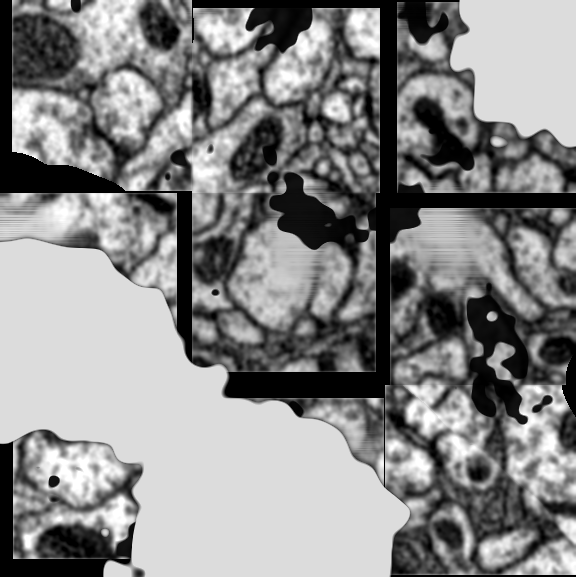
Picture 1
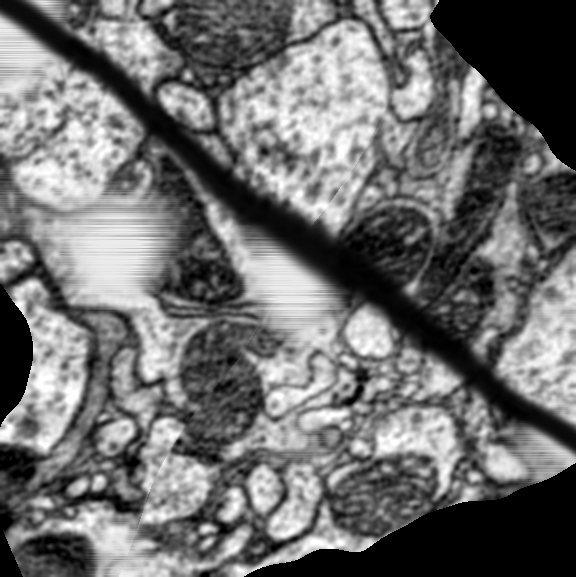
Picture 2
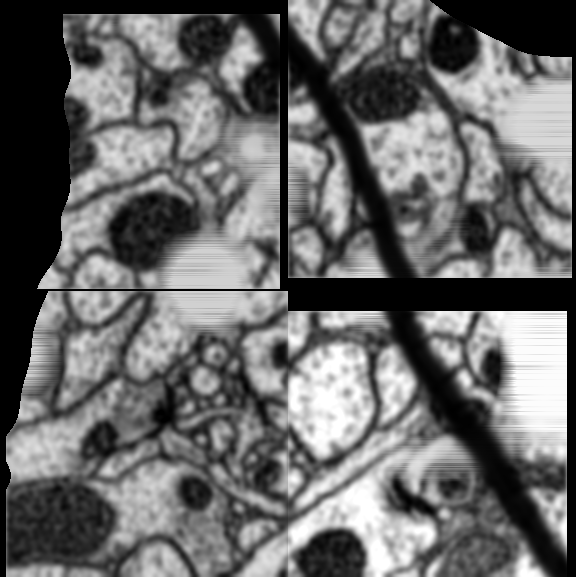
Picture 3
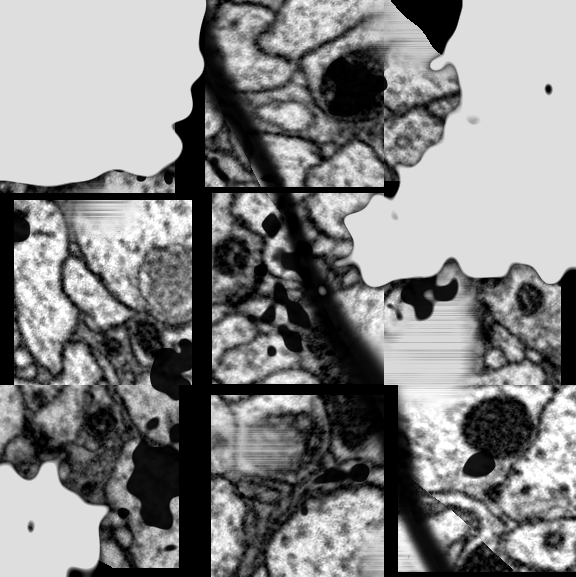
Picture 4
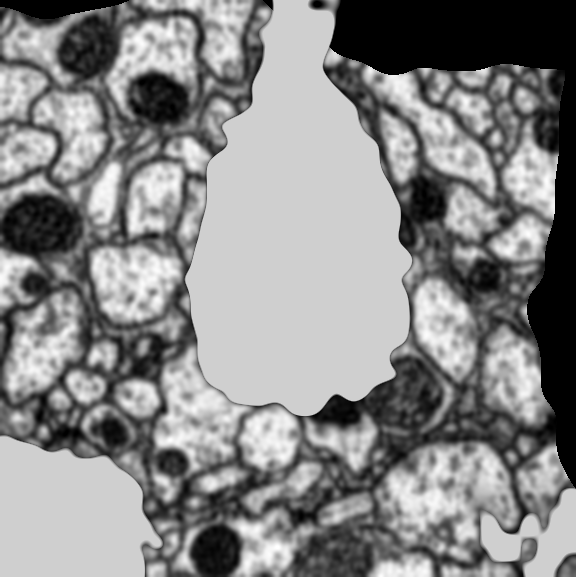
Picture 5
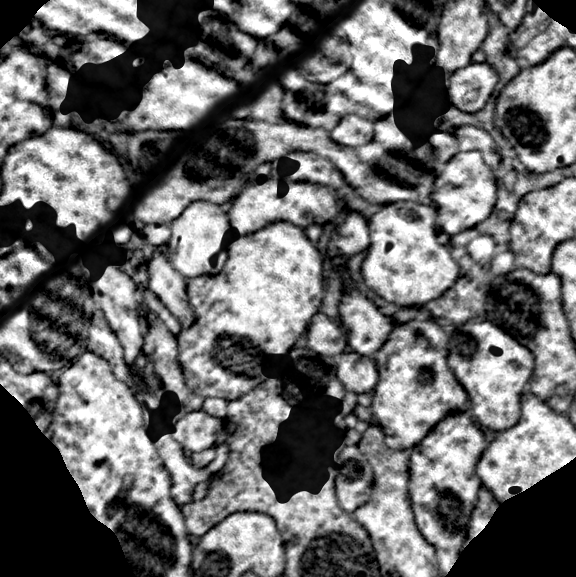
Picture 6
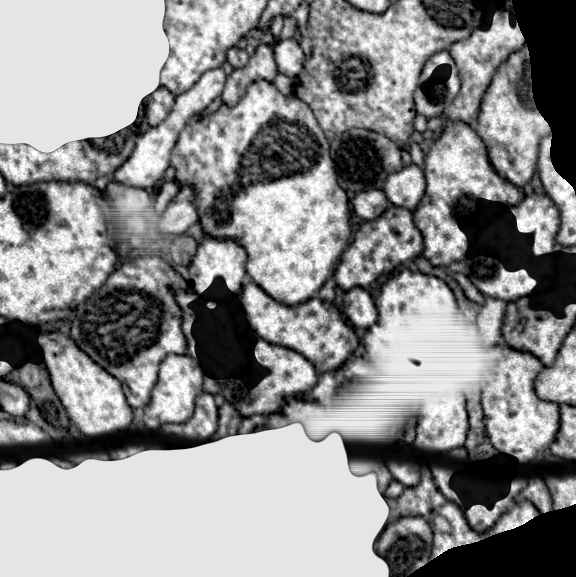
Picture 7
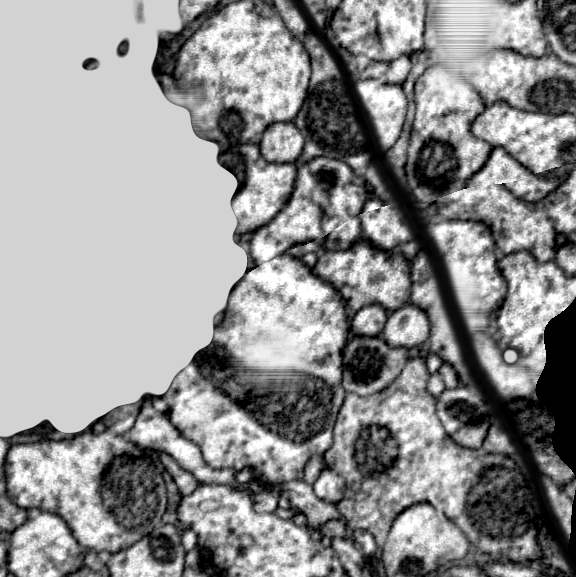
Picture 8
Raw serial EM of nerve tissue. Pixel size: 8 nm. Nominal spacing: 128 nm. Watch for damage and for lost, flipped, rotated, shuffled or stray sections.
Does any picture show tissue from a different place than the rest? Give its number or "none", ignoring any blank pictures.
2

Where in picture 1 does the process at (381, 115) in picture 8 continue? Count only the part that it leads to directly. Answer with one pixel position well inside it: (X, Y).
(436, 118)

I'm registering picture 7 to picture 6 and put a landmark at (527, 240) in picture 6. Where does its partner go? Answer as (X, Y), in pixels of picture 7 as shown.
(503, 391)

